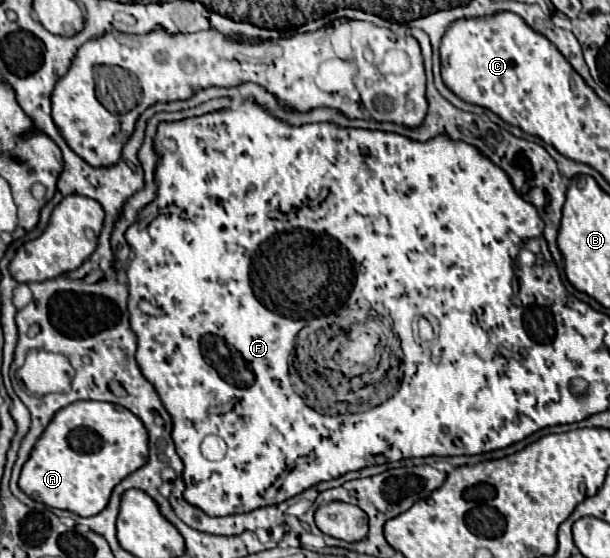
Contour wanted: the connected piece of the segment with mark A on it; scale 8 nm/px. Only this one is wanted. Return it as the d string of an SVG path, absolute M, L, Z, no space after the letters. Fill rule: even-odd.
M80 400L62 408L48 424L18 484L24 494L50 508L94 516L106 508L112 490L146 462L148 432L138 416L110 402Z

